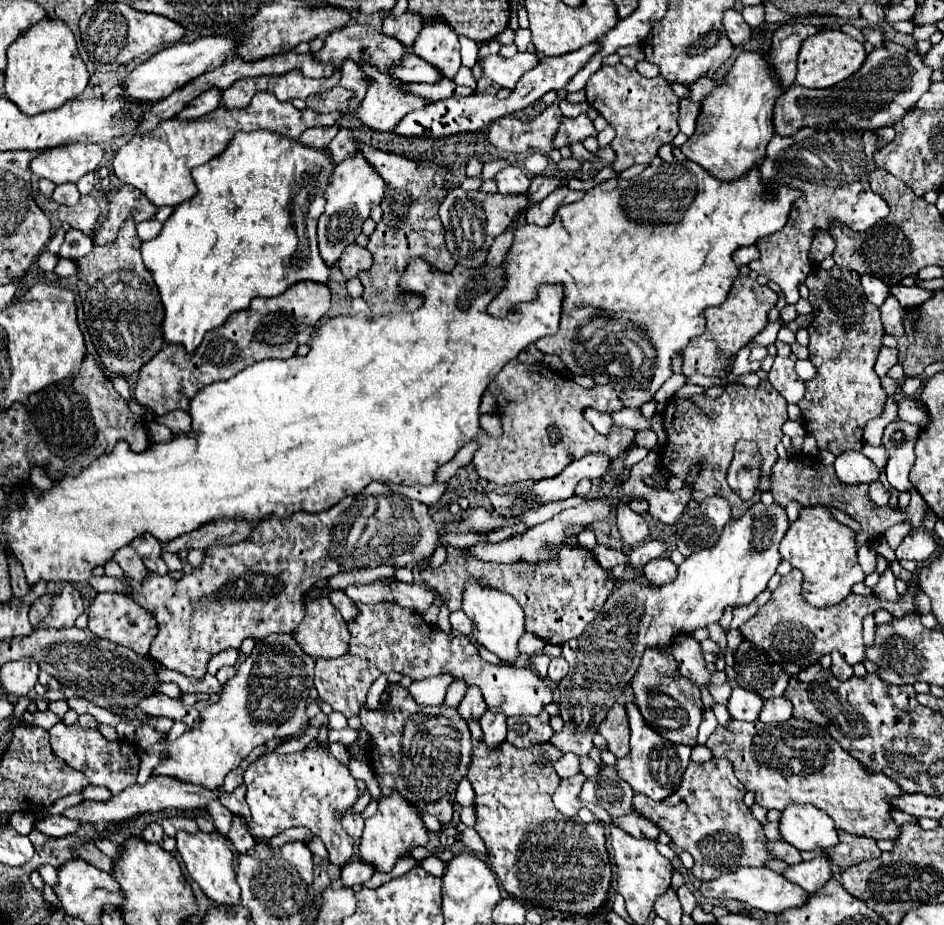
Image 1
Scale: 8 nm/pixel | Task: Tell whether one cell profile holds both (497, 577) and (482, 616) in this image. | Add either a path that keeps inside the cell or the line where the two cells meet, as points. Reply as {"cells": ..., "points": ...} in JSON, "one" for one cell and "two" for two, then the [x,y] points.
{"cells":"two","points":[[462,609],[462,591],[464,590],[466,579],[468,577],[481,579],[489,586],[501,592],[506,592],[515,598],[524,610],[526,631]]}

